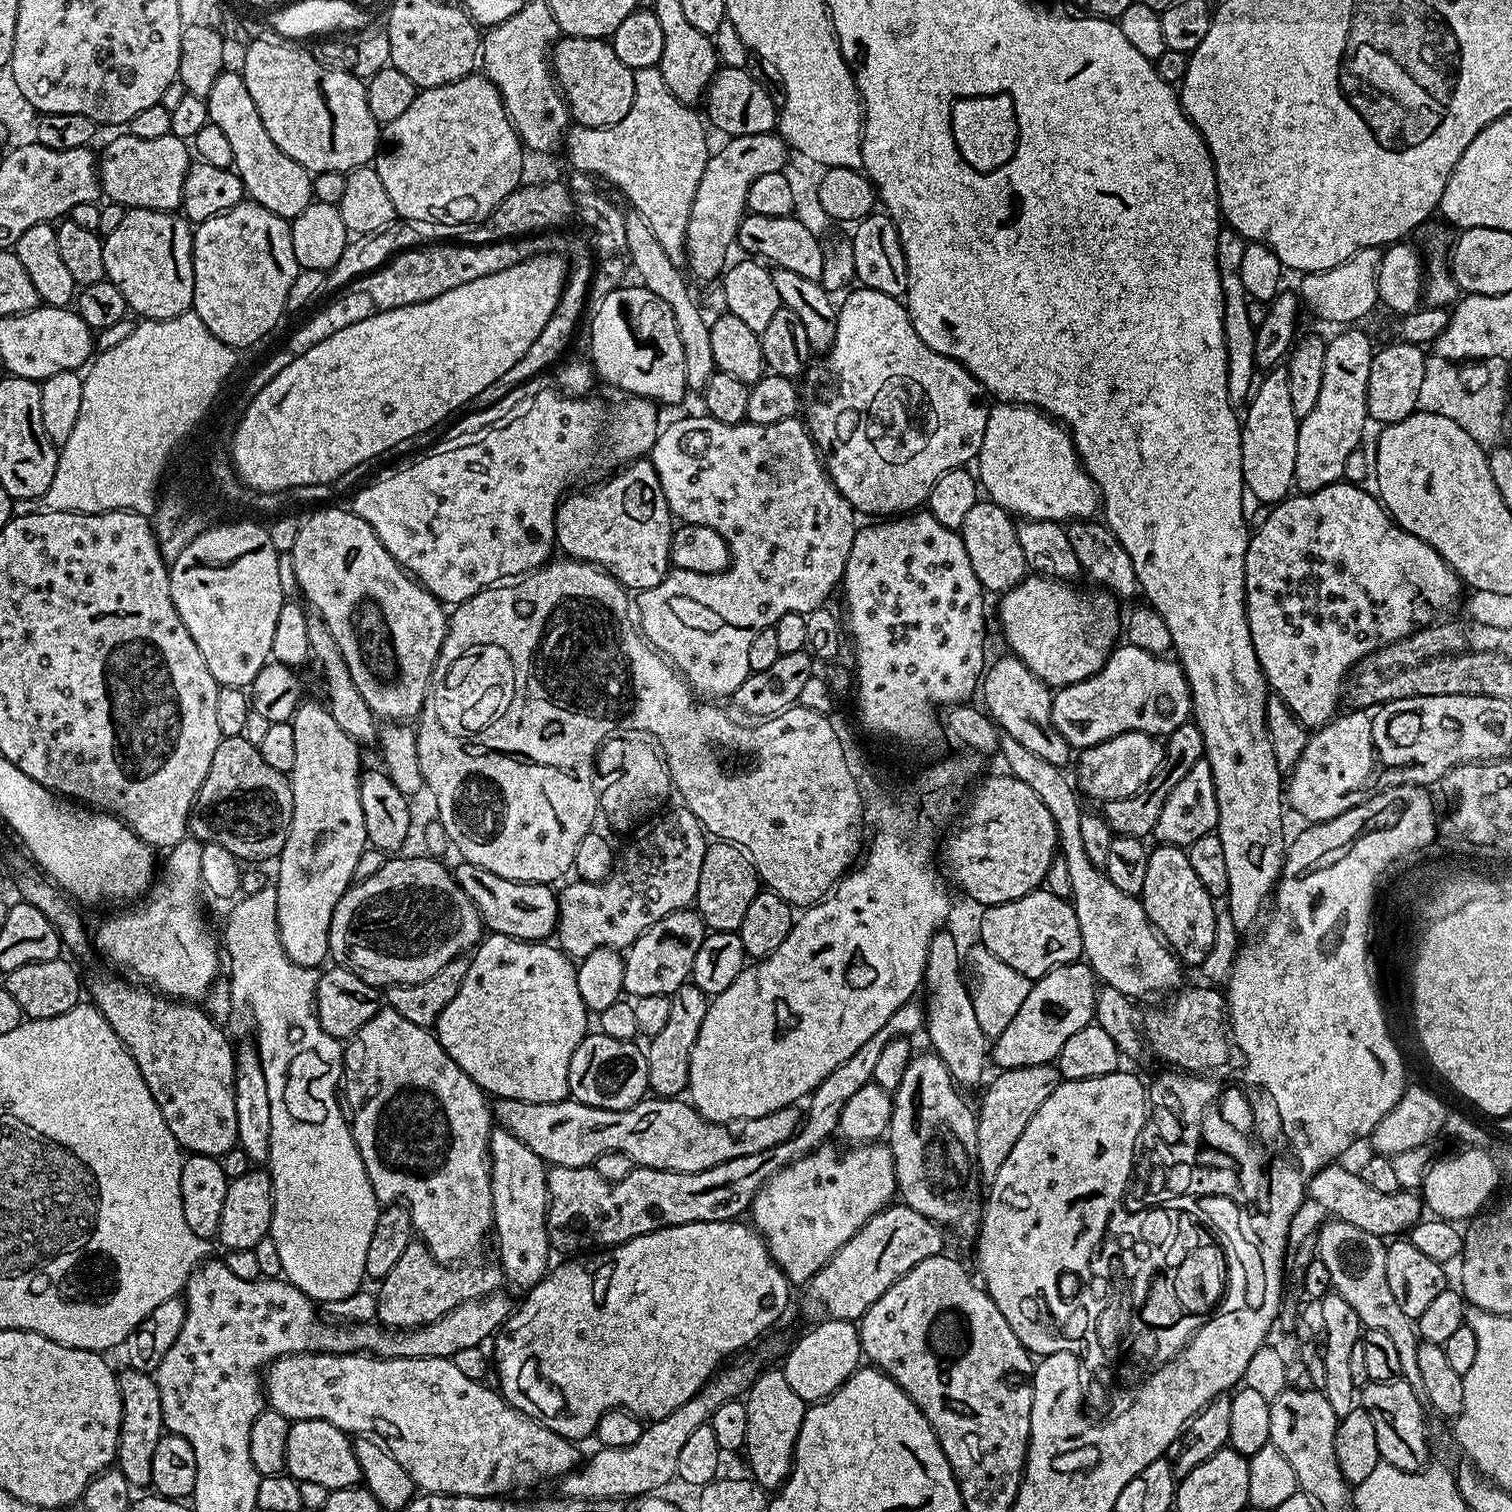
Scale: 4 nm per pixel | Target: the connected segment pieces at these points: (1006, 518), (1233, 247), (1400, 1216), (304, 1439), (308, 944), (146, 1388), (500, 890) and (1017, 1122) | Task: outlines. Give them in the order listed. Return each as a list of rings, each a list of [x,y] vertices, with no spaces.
[[[984,498],[966,513],[966,522],[958,530],[962,542],[966,546],[966,554],[970,554],[970,566],[974,566],[974,574],[978,574],[978,582],[989,593],[1003,594],[1009,592],[1019,580],[1026,575],[1022,548],[1018,544],[1018,534],[1013,517],[1004,508],[1000,508],[991,500]]]
[[[1227,226],[1221,227],[1215,242],[1215,257],[1218,261],[1219,277],[1224,298],[1224,338],[1227,342],[1227,392],[1234,406],[1242,406],[1251,397],[1258,369],[1254,358],[1255,325],[1246,315],[1248,297],[1240,277],[1240,267],[1247,241]]]
[[[1340,1162],[1327,1164],[1319,1168],[1308,1181],[1307,1195],[1319,1205],[1325,1208],[1328,1214],[1342,1222],[1350,1222],[1350,1226],[1358,1226],[1358,1230],[1366,1230],[1366,1234],[1374,1234],[1381,1238],[1396,1238],[1407,1233],[1419,1222],[1426,1212],[1426,1205],[1419,1195],[1412,1190],[1401,1190],[1394,1194],[1382,1194],[1373,1190],[1367,1182],[1362,1182],[1359,1171],[1343,1168]]]
[[[298,1420],[289,1427],[284,1467],[293,1480],[318,1482],[318,1486],[326,1486],[330,1490],[355,1488],[361,1483],[358,1458],[354,1458],[348,1433],[321,1420]]]
[[[301,703],[290,723],[294,730],[294,747],[298,755],[294,757],[294,770],[290,773],[292,821],[286,846],[280,851],[278,857],[280,873],[274,881],[278,938],[282,942],[282,950],[286,950],[286,954],[295,964],[319,969],[329,959],[328,931],[330,918],[334,918],[334,906],[338,906],[342,894],[346,894],[346,890],[353,883],[358,858],[362,858],[368,844],[366,822],[362,818],[360,801],[362,775],[360,751],[362,748],[352,740],[350,734],[346,734],[346,731],[338,726],[323,703]]]
[[[124,1370],[124,1373],[119,1373],[118,1379],[122,1398],[122,1422],[115,1463],[129,1486],[136,1490],[144,1490],[152,1483],[154,1449],[166,1432],[162,1418],[162,1400],[158,1398],[155,1379],[149,1373]]]
[[[460,862],[454,868],[458,886],[474,902],[480,919],[489,933],[506,934],[515,940],[544,942],[556,931],[556,923],[560,917],[560,902],[555,891],[547,884],[531,884],[498,878],[498,874],[490,874],[490,870],[482,870],[467,862]]]
[[[1055,1063],[1038,1066],[1022,1066],[1021,1068],[1005,1068],[992,1081],[987,1081],[988,1089],[980,1100],[980,1108],[976,1112],[976,1167],[981,1181],[991,1182],[1002,1170],[1002,1162],[1010,1158],[1010,1150],[1022,1138],[1022,1130],[1026,1130],[1026,1122],[1038,1114],[1038,1106],[1054,1094],[1054,1090],[1062,1082],[1059,1068]]]

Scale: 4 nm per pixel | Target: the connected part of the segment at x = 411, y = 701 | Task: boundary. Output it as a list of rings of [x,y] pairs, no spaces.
[[[330,506],[321,507],[321,512],[316,512],[307,521],[301,523],[298,530],[298,538],[294,541],[290,553],[292,559],[292,572],[296,575],[296,584],[304,591],[304,596],[313,604],[311,606],[314,612],[325,620],[326,626],[330,628],[330,633],[334,636],[334,641],[338,642],[338,648],[342,652],[342,658],[345,659],[346,666],[349,668],[350,678],[353,679],[354,686],[358,688],[362,698],[365,699],[366,705],[370,708],[373,715],[384,722],[412,722],[420,715],[423,709],[424,699],[427,698],[427,690],[431,686],[431,672],[434,670],[438,654],[442,650],[442,642],[448,633],[449,613],[446,611],[445,605],[441,604],[438,598],[434,598],[427,590],[416,581],[416,577],[405,572],[400,567],[400,563],[392,557],[390,550],[386,550],[386,546],[382,546],[382,542],[378,542],[378,534],[374,534],[374,530],[365,520],[358,518],[358,514],[354,514],[347,507],[344,508],[328,508]]]

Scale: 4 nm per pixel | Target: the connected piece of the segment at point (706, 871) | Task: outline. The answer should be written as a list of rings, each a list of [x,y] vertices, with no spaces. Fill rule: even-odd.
[[[712,842],[702,858],[702,874],[698,874],[694,908],[704,919],[705,929],[714,932],[739,932],[746,909],[750,907],[750,902],[754,902],[756,893],[761,888],[762,881],[756,874],[756,865],[744,849],[727,842]]]

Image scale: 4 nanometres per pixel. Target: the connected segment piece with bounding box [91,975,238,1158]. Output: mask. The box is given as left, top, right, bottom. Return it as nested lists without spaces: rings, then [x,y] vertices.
[[[100,976],[93,982],[91,1003],[134,1058],[150,1094],[154,1094],[154,1102],[158,1102],[158,1110],[162,1110],[162,1118],[166,1118],[166,1126],[170,1126],[170,1134],[174,1134],[181,1149],[188,1154],[221,1158],[238,1144],[233,1041],[228,1041],[227,1034],[195,1003],[173,1000],[147,986],[137,986],[116,976]]]

